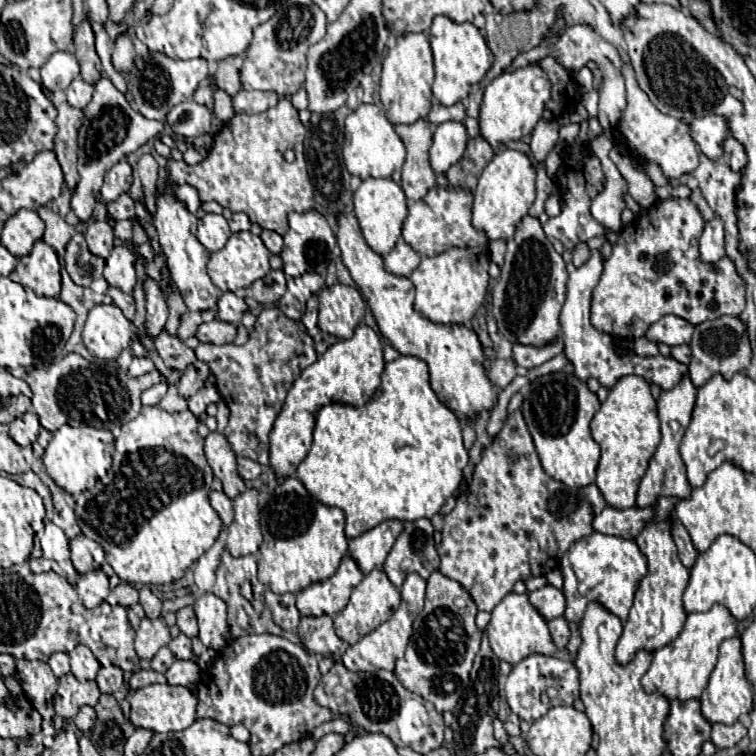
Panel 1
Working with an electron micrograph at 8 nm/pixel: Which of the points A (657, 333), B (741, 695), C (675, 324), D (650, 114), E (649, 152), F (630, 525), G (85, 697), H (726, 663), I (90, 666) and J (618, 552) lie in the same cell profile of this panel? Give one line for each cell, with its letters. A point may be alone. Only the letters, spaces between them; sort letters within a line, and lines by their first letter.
A C
B H
D E
F
G
I
J

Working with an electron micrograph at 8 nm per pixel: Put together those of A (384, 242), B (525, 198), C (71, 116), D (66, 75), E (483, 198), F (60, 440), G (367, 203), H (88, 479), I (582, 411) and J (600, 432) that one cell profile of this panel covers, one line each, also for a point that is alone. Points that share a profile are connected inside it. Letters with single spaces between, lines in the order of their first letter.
A G
B E
C
D
F H
I
J

